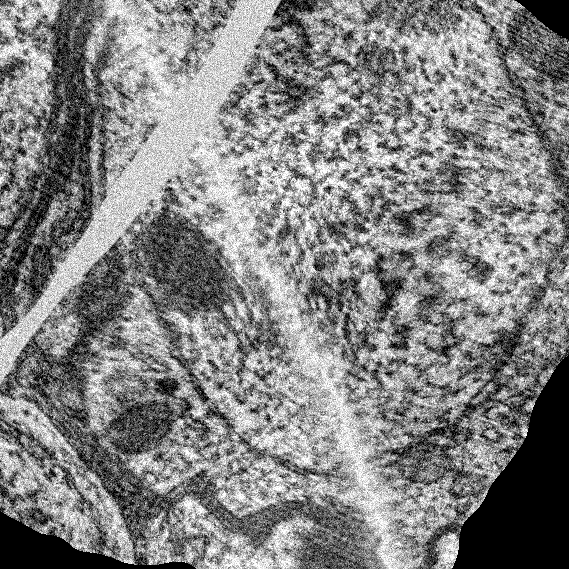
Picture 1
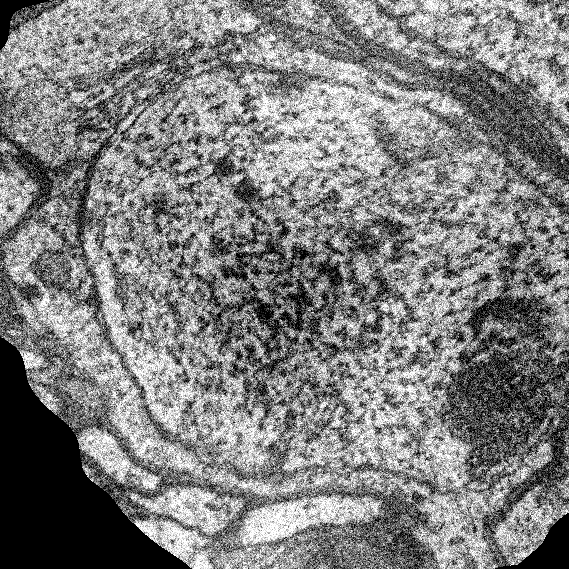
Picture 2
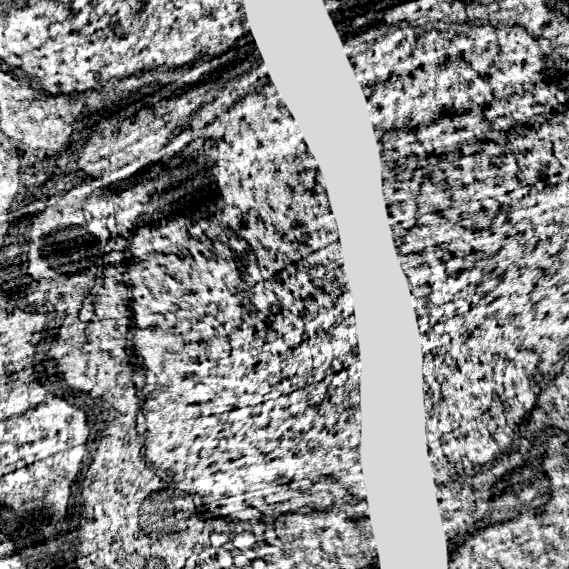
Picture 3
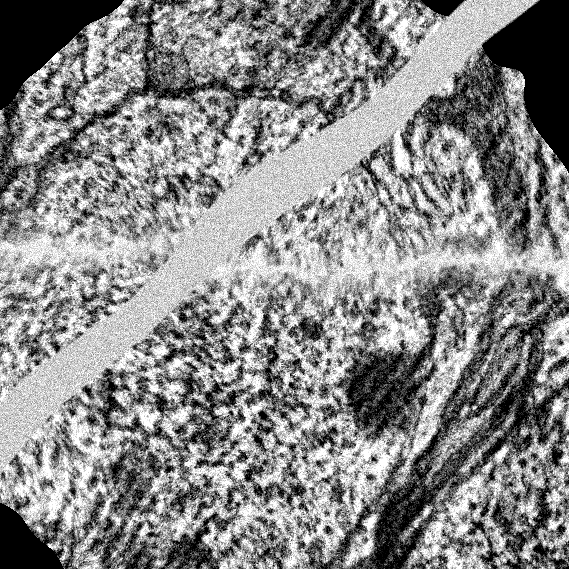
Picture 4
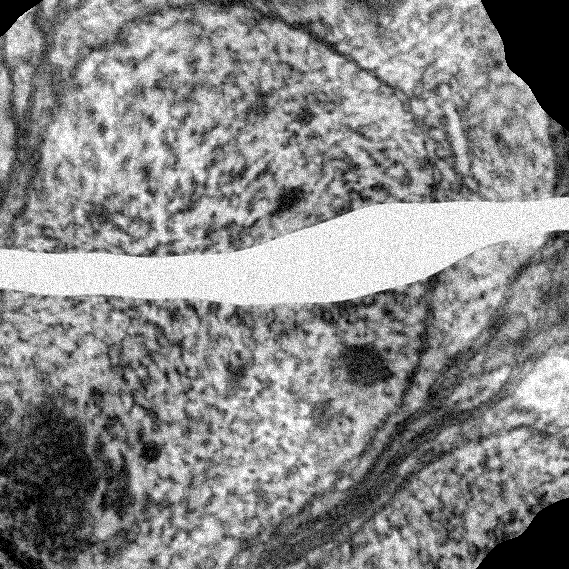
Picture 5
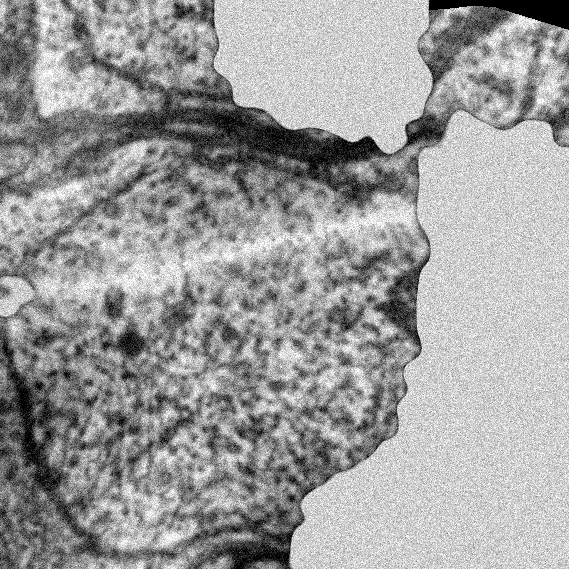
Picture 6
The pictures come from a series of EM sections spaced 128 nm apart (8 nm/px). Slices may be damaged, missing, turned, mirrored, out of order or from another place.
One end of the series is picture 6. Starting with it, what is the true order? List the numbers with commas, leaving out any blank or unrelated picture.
6, 2, 5, 4, 1, 3

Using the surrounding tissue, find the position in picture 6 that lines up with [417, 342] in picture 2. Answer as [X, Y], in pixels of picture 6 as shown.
[358, 355]

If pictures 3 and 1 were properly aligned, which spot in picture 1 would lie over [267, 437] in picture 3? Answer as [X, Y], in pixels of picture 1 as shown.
[394, 357]

